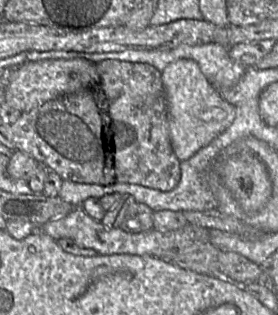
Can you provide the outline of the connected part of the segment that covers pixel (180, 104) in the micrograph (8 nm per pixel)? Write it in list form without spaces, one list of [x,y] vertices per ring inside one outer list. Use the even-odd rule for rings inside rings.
[[[181,59],[169,64],[161,72],[161,78],[171,146],[176,157],[183,162],[226,131],[235,119],[236,109],[223,99],[193,60]]]

